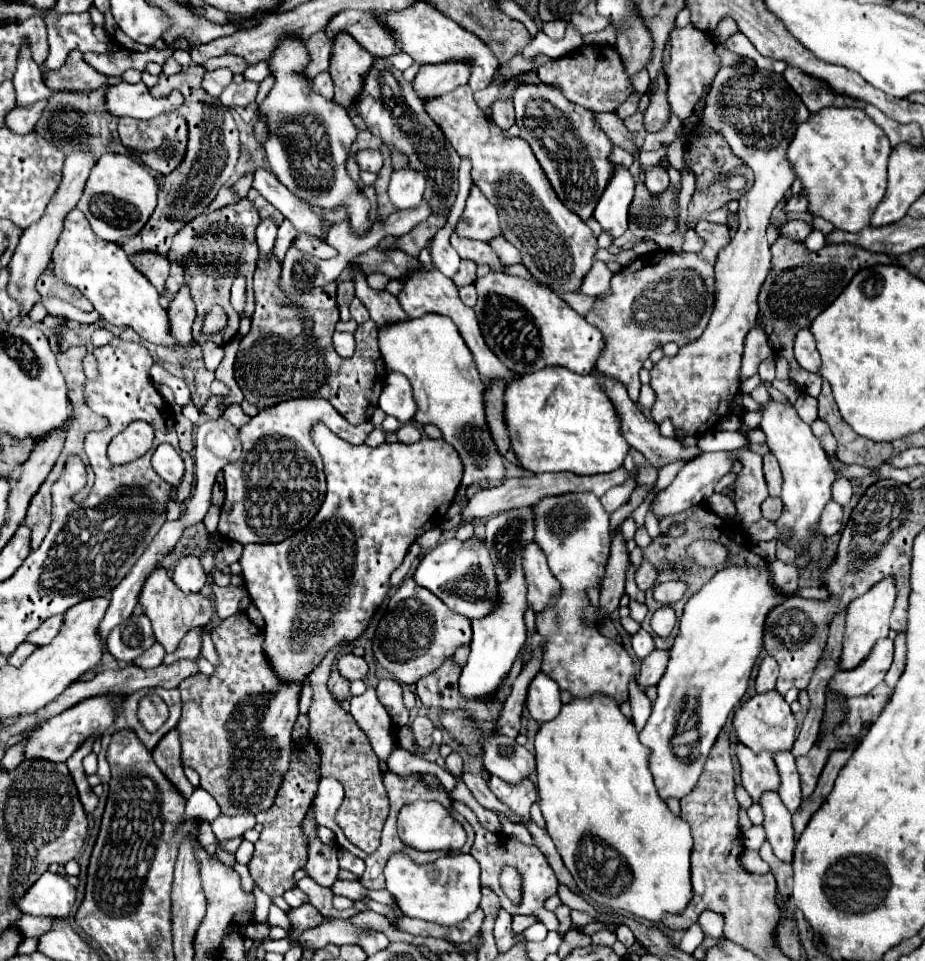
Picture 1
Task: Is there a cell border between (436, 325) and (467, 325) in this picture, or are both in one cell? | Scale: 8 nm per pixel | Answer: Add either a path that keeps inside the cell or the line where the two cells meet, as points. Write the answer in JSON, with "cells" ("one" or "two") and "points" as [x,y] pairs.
{"cells":"two","points":[[411,318],[417,319],[430,313],[449,317],[458,328],[464,343],[472,352],[481,378],[487,384]]}

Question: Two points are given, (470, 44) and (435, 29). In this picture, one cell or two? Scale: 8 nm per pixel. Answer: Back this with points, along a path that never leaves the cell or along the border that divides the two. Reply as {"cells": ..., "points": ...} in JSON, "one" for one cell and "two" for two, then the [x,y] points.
{"cells":"one","points":[[452,39]]}

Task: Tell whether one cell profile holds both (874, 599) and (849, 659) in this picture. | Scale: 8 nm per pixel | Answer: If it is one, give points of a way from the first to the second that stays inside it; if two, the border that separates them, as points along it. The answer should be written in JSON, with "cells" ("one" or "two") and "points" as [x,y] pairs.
{"cells":"one","points":[[850,656]]}

